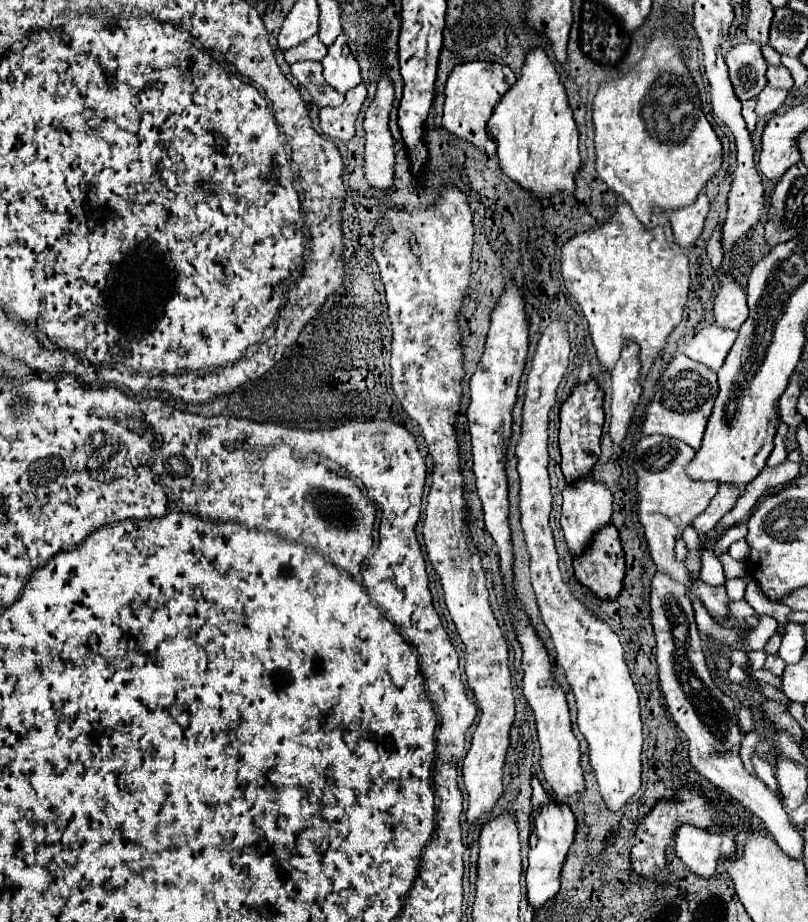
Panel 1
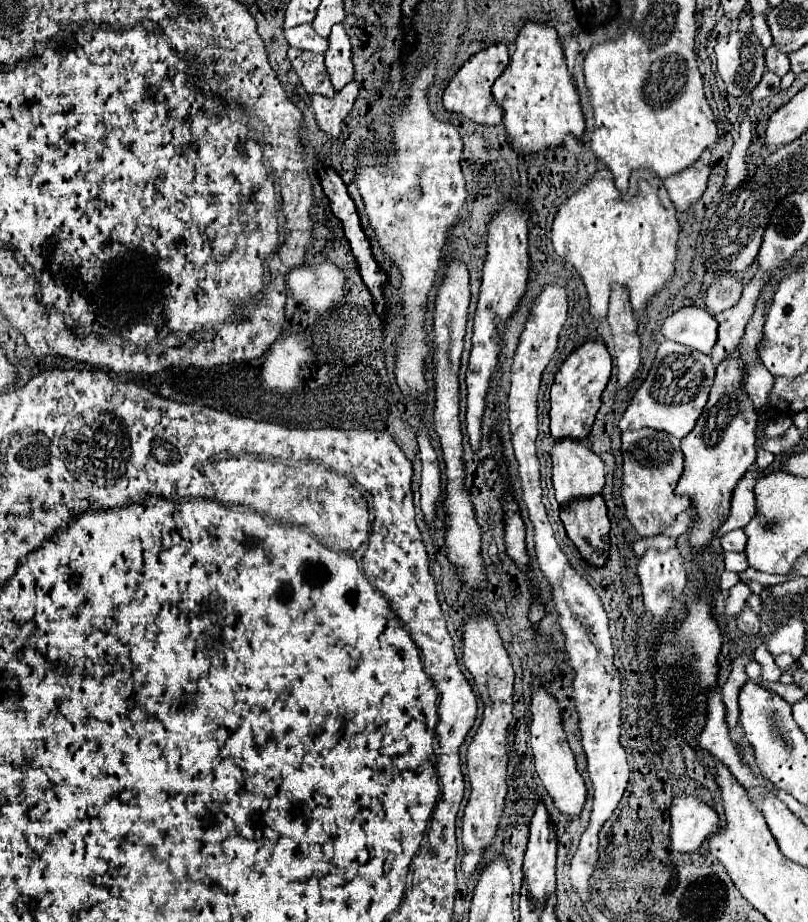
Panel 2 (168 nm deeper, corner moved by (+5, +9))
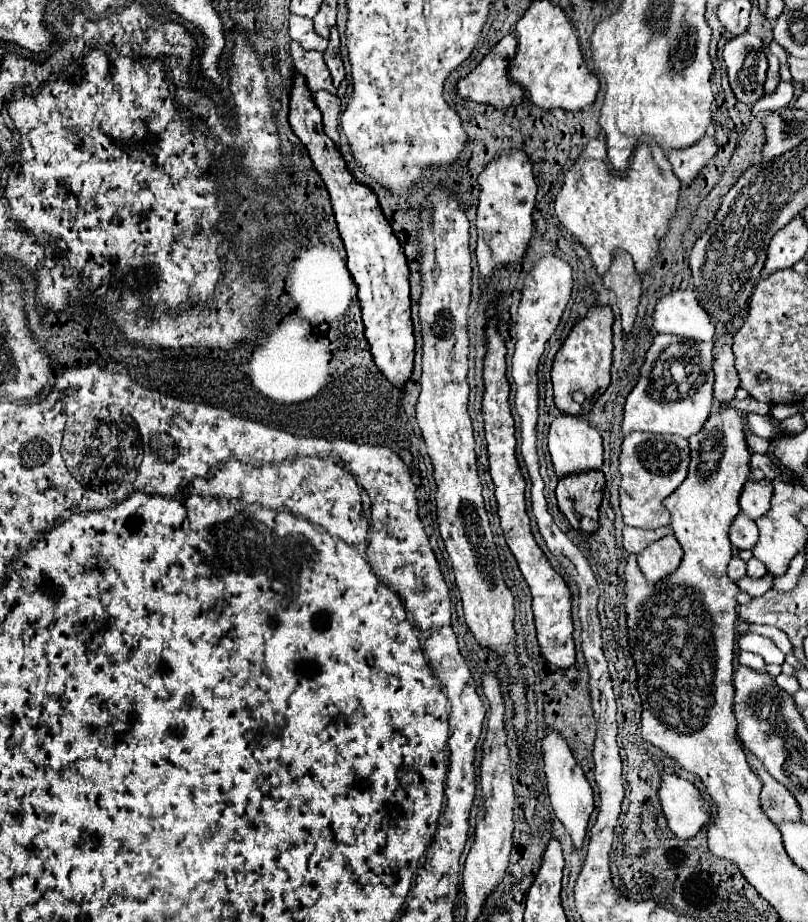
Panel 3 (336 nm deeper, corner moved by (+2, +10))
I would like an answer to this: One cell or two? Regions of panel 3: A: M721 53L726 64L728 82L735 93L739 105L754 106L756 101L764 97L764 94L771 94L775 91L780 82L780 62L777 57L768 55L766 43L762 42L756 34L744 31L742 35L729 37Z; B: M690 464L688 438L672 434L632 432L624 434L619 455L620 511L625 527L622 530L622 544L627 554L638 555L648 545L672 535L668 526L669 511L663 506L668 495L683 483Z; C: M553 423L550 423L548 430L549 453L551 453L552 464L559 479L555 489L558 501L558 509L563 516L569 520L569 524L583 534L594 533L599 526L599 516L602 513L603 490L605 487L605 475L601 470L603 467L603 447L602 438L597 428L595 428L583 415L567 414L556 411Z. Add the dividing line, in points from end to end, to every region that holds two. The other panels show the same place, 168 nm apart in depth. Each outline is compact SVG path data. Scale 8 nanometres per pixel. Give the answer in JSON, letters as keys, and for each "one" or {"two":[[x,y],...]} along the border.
{"A":{"two":[[768,55],[763,83],[764,93]]},"B":{"two":[[625,526],[643,529],[667,526]]},"C":{"two":[[600,470],[598,468],[589,468],[584,471],[570,472],[559,478]]}}

